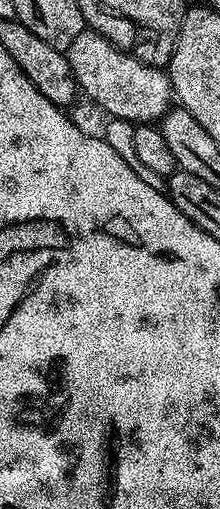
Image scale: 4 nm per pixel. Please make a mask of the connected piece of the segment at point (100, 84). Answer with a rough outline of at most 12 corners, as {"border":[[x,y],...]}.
{"border":[[98,31],[65,52],[79,90],[134,125],[173,107],[168,72]]}

